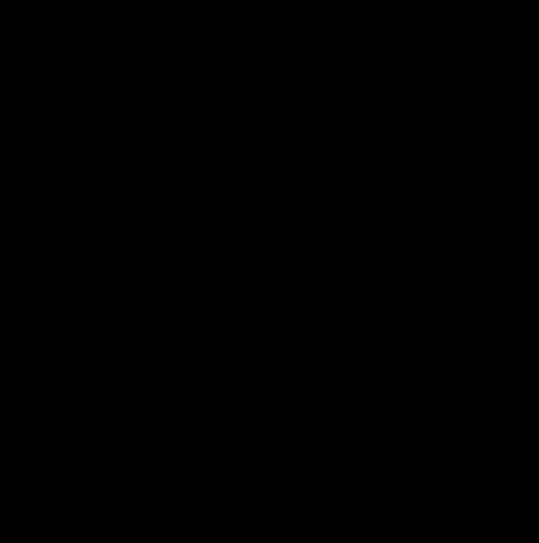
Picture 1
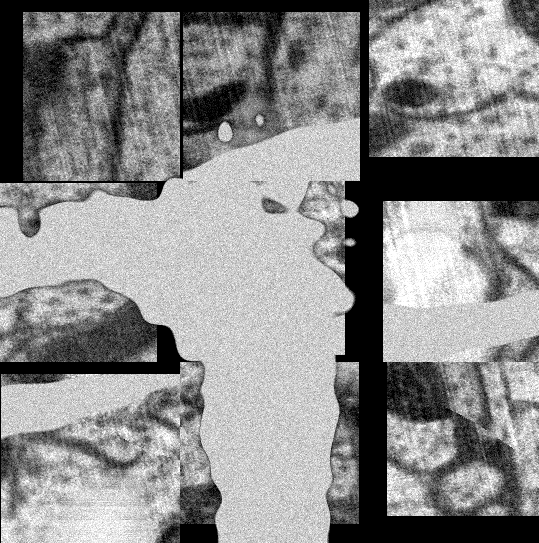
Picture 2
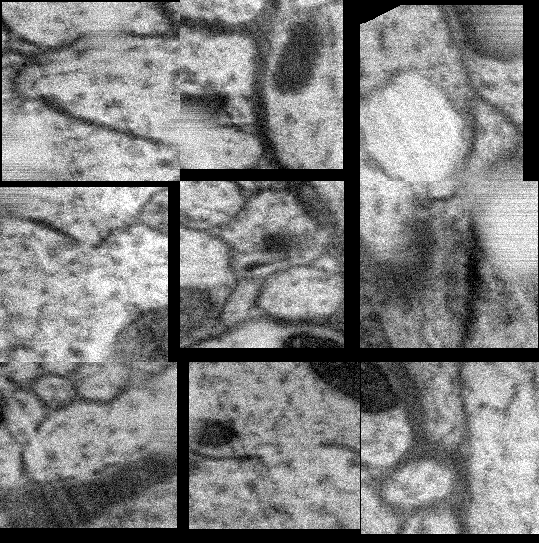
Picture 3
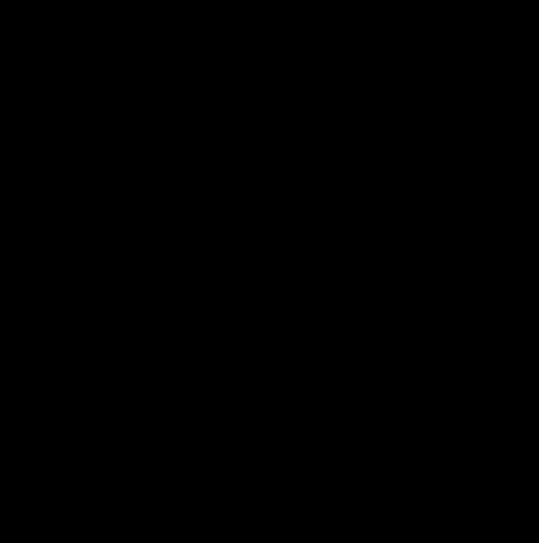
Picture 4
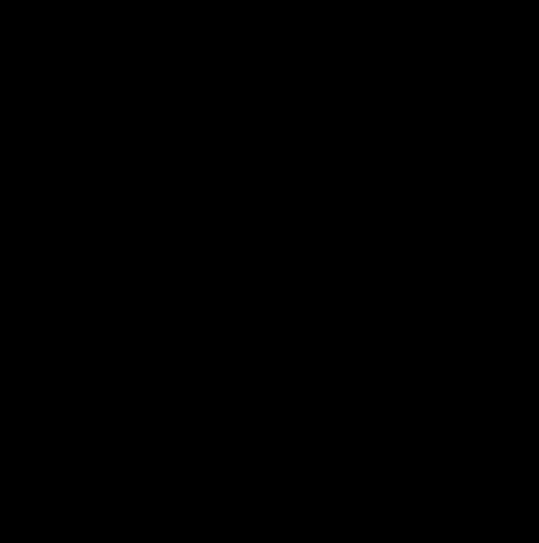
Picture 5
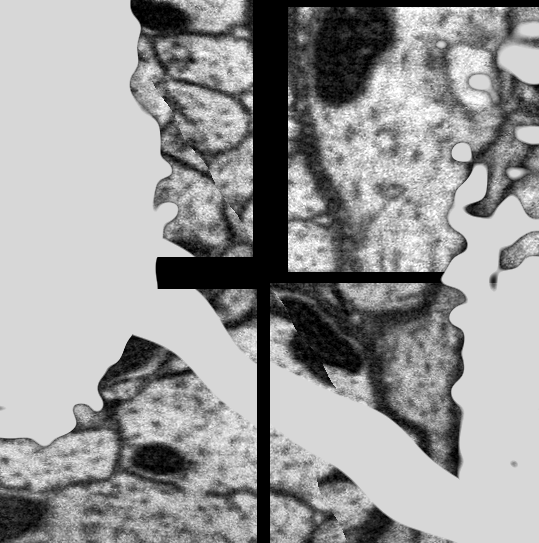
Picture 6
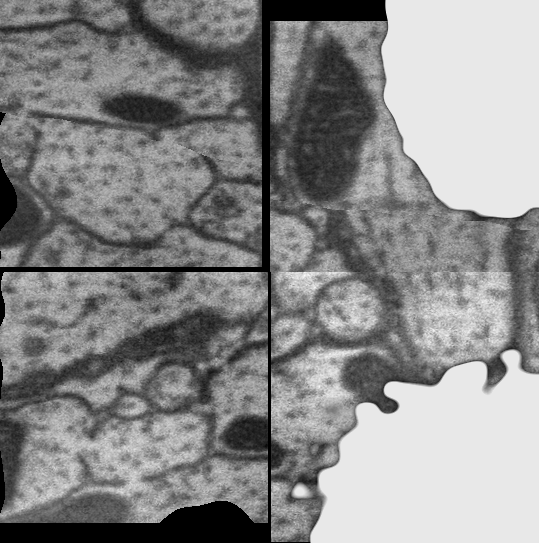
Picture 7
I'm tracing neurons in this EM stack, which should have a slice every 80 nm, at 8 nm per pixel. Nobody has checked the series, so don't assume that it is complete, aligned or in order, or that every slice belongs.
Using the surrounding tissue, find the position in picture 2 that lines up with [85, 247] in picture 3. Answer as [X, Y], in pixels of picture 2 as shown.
[115, 474]

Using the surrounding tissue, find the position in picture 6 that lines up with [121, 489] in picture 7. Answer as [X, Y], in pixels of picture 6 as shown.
[23, 497]

